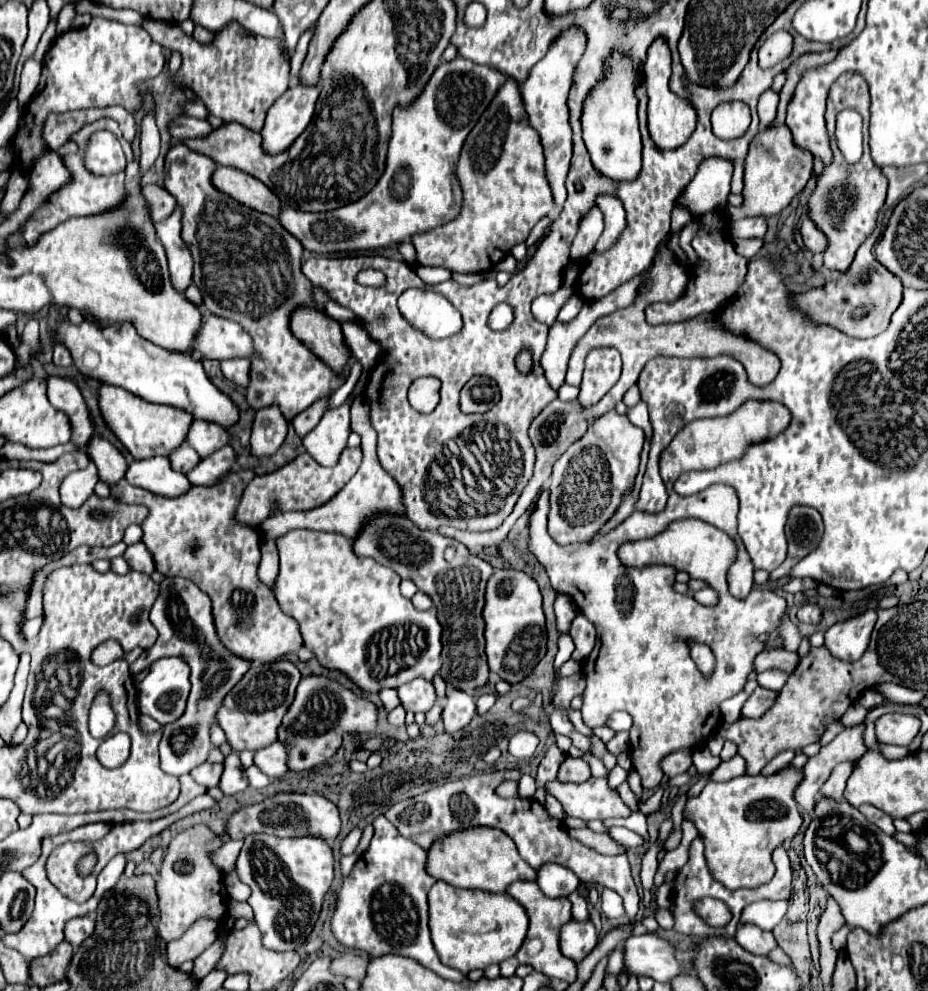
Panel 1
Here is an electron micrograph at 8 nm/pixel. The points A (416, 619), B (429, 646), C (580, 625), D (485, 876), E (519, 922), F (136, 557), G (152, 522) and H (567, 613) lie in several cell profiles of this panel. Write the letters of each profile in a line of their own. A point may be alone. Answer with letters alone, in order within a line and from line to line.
A B
C
D
E
F
G
H

